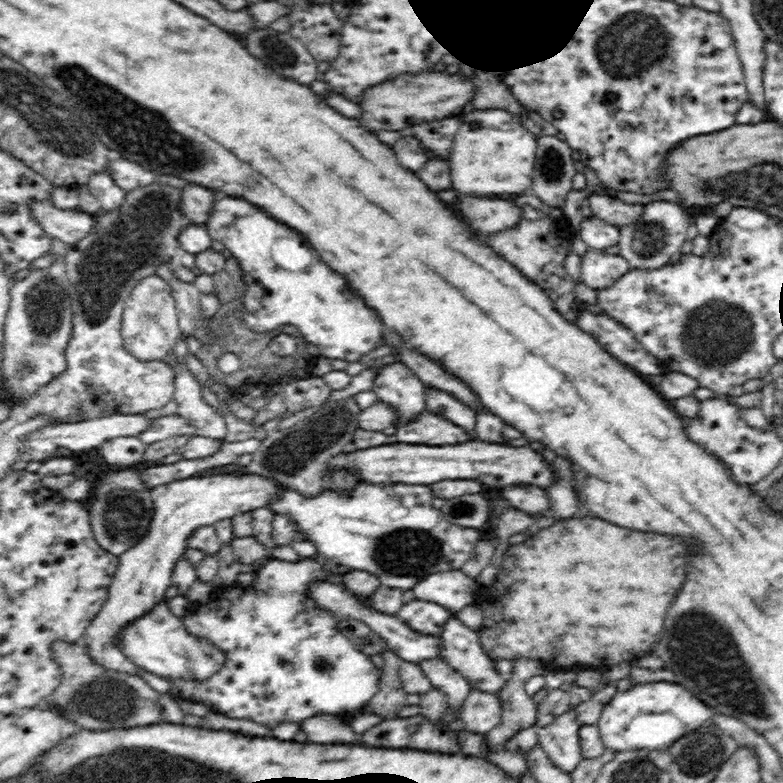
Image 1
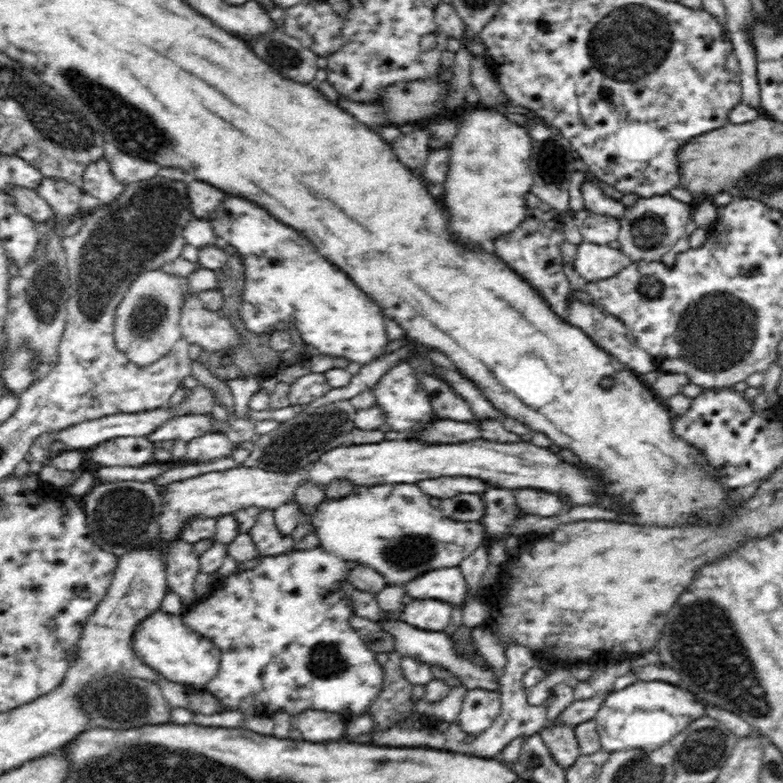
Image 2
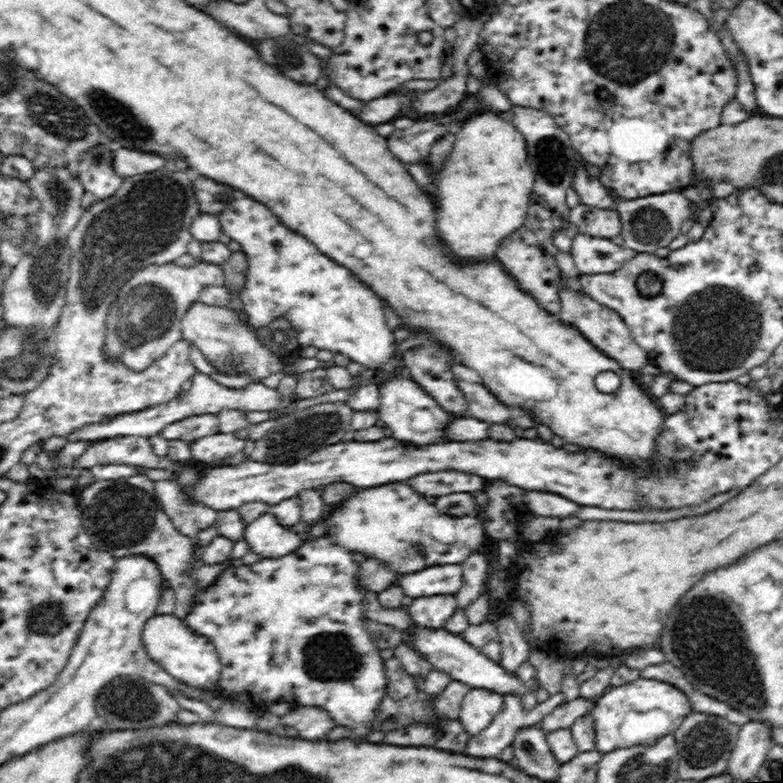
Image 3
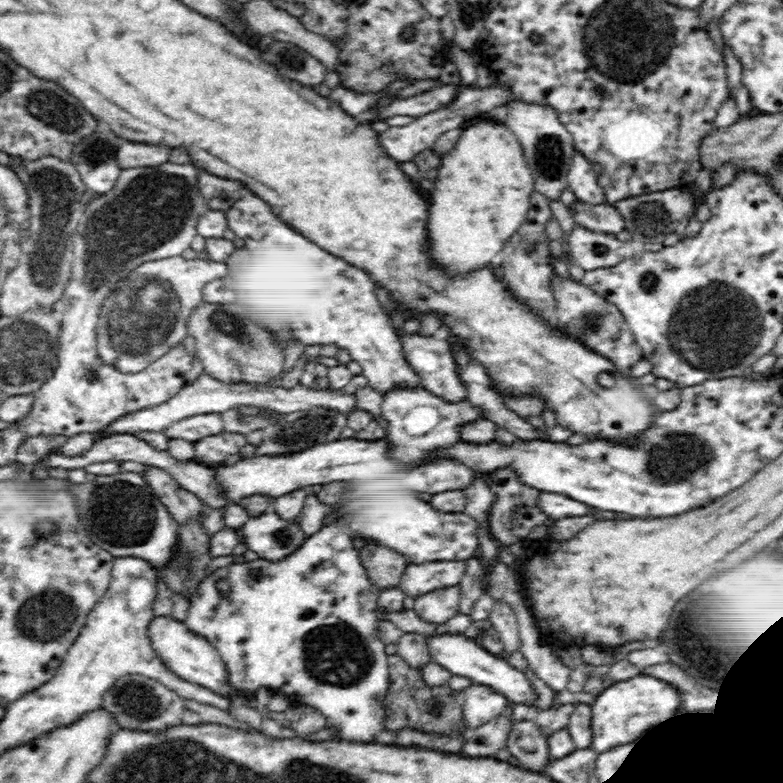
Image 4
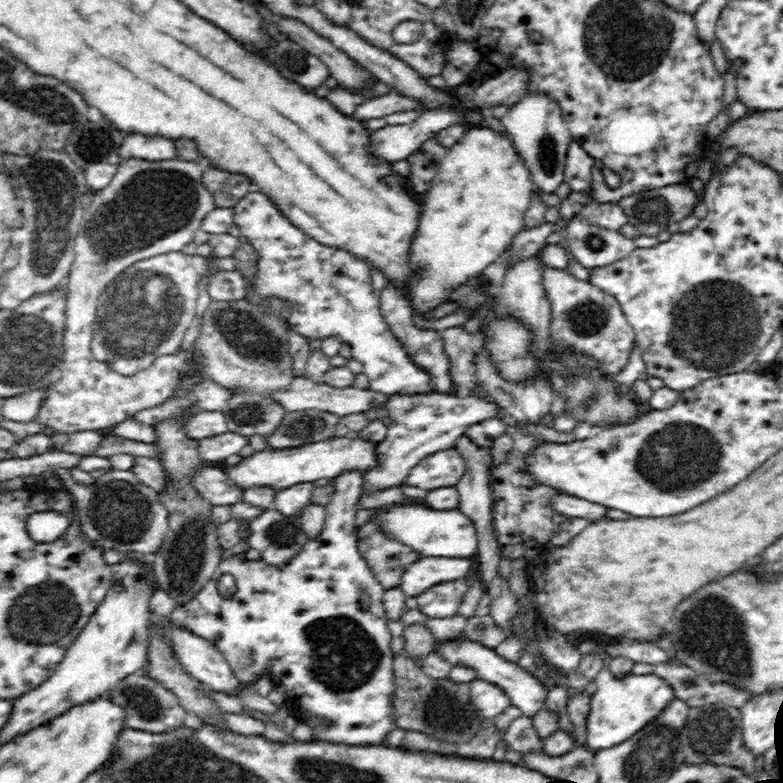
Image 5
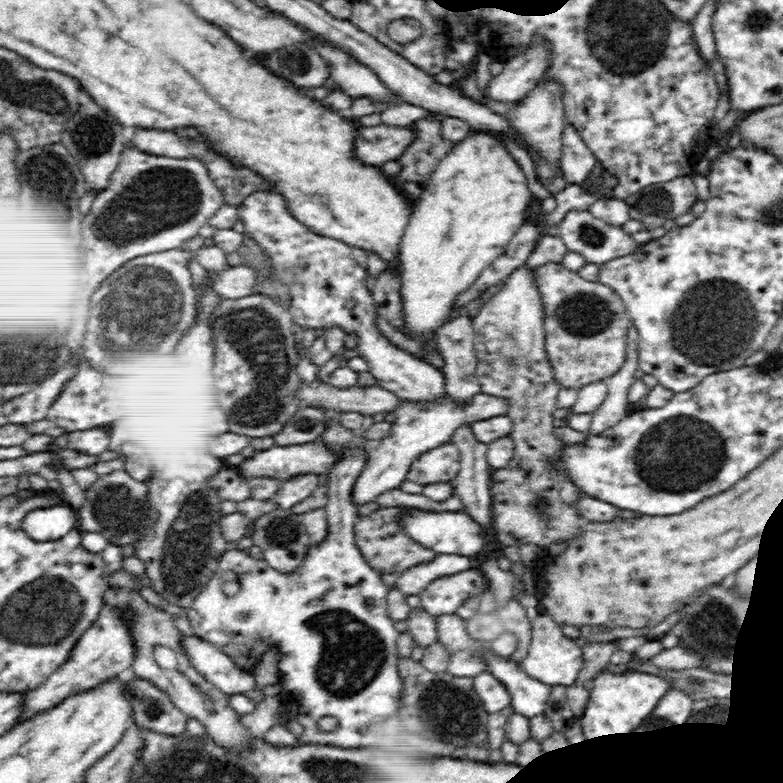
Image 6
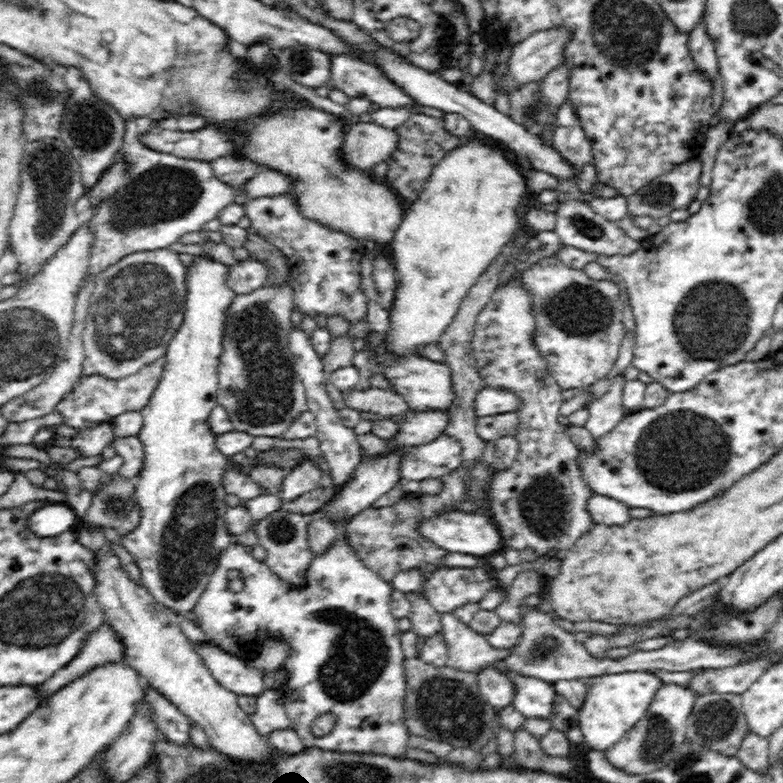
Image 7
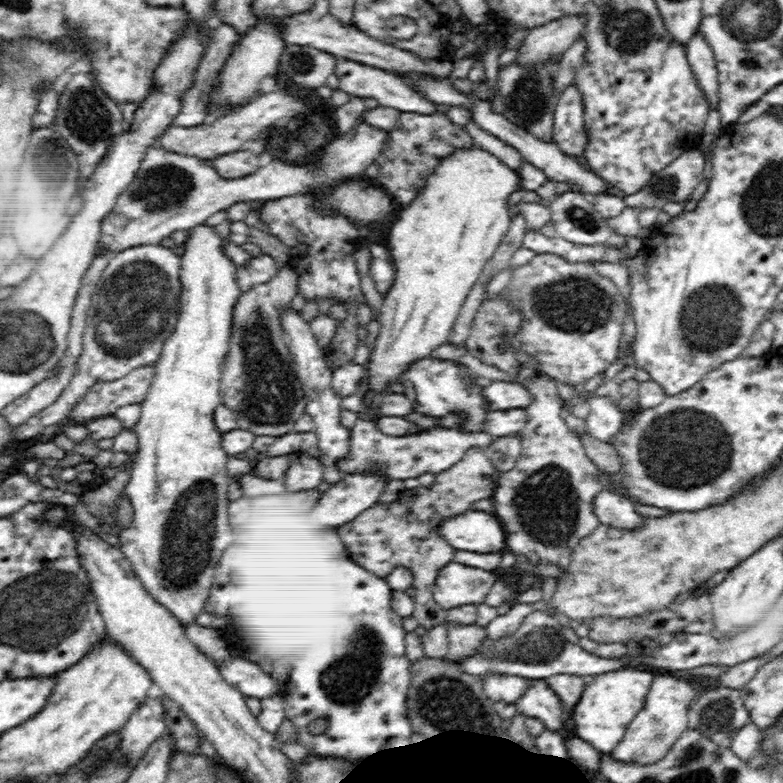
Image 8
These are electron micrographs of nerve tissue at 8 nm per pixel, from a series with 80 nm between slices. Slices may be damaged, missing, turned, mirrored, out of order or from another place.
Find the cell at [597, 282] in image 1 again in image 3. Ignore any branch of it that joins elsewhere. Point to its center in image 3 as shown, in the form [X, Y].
[593, 255]

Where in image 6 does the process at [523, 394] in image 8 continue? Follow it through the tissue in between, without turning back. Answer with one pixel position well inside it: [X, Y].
[420, 426]

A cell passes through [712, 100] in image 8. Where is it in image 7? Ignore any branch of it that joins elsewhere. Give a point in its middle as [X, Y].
[701, 44]

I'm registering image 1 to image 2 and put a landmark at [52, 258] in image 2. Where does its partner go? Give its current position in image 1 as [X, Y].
[52, 258]

